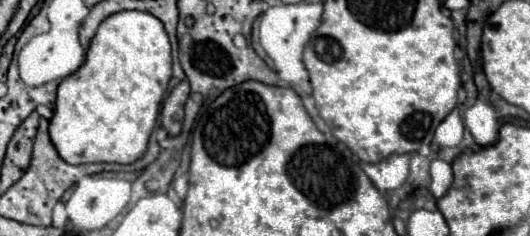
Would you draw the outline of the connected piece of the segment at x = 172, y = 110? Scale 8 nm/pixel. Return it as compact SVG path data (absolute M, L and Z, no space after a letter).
M182 80L166 98L162 112L160 112L160 124L162 128L168 130L170 136L178 136L182 130L182 122L184 122L184 104L188 100L190 94L190 86L188 80Z

